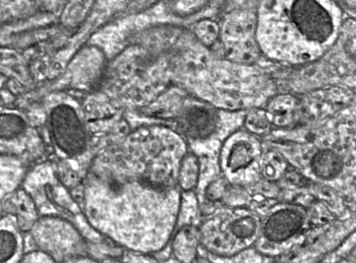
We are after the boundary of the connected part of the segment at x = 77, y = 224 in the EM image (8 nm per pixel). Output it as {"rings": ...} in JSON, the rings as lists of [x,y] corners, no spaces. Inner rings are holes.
{"rings":[[[46,158],[32,164],[20,185],[33,199],[39,216],[54,216],[69,221],[85,239],[86,242],[101,243],[105,241],[104,235],[94,229],[86,219],[82,205],[78,204],[70,196],[69,189],[66,188],[56,175],[57,159]]]}

